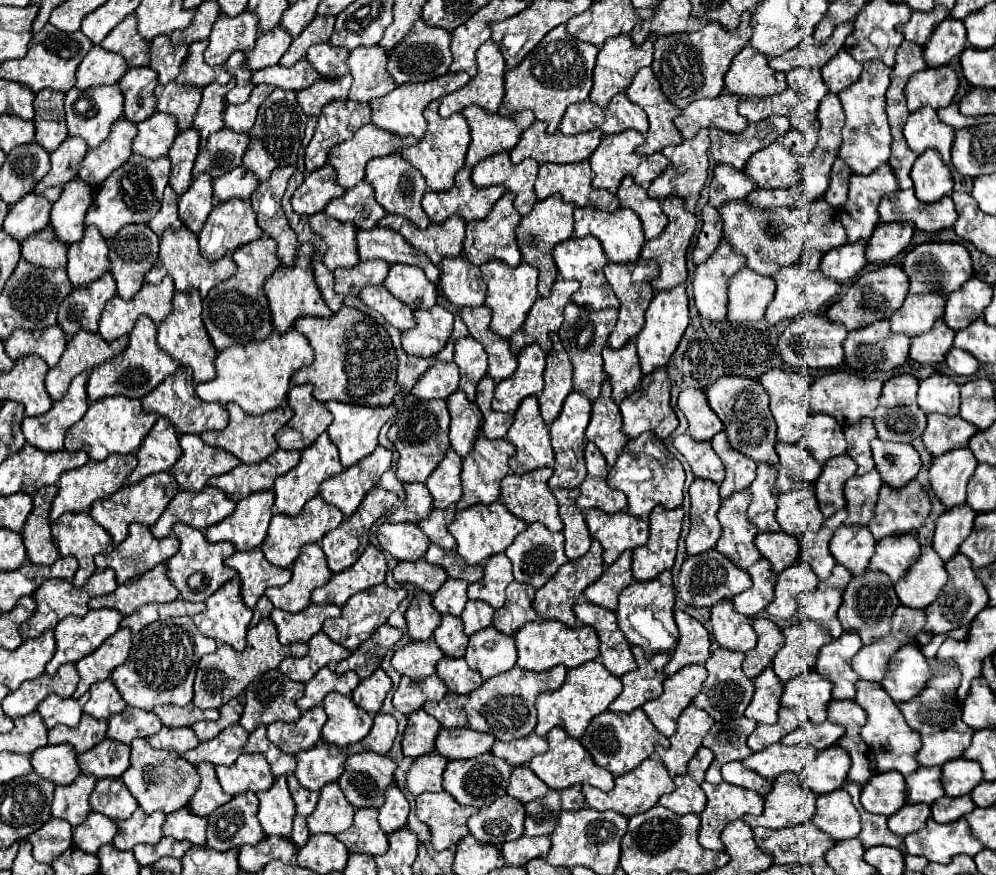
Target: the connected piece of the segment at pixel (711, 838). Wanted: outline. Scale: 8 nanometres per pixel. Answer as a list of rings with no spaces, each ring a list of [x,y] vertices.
[[[702,784],[702,790],[708,798],[704,812],[700,814],[700,844],[708,850],[724,850],[720,832],[732,820],[738,820],[746,814],[762,814],[764,798],[754,790],[732,786],[732,784]]]

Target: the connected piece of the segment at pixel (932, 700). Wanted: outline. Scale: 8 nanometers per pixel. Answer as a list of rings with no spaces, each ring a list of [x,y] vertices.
[[[930,658],[928,662],[934,676],[928,680],[926,688],[918,696],[906,702],[898,702],[898,708],[904,714],[908,726],[920,734],[922,748],[916,754],[918,764],[926,762],[920,766],[942,766],[944,762],[962,756],[966,746],[970,746],[972,742],[974,730],[962,722],[962,708],[952,698],[948,698],[948,684],[960,684],[962,674],[958,666],[954,662],[942,662],[940,658]]]

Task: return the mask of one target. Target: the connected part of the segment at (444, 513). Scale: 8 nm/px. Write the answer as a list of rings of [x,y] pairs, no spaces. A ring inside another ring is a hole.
[[[450,504],[444,510],[432,510],[432,514],[426,520],[422,520],[418,526],[426,532],[432,544],[442,546],[444,550],[454,550],[456,542],[454,536],[448,532],[448,524],[454,520],[454,516],[456,516],[456,506]]]

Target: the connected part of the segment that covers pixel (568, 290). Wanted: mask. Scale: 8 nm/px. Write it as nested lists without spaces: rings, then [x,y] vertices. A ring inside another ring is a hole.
[[[558,278],[550,290],[550,296],[540,296],[534,302],[526,316],[526,322],[510,338],[514,354],[518,354],[528,344],[538,344],[544,352],[550,350],[550,332],[556,332],[564,322],[564,306],[570,302],[570,296],[574,294],[574,290],[578,290],[578,286],[578,280]]]

